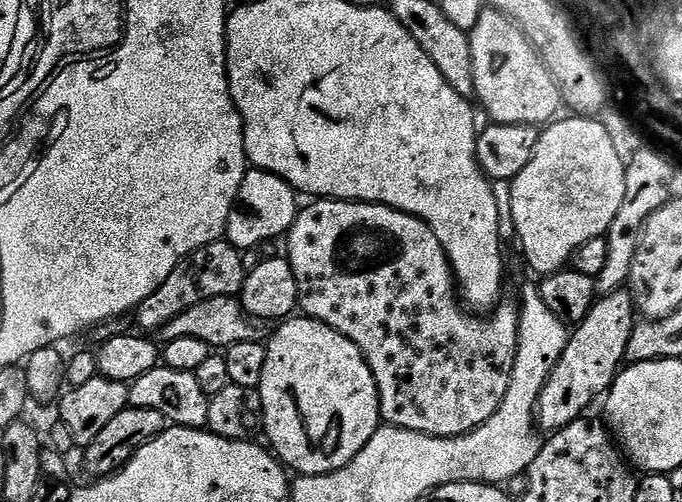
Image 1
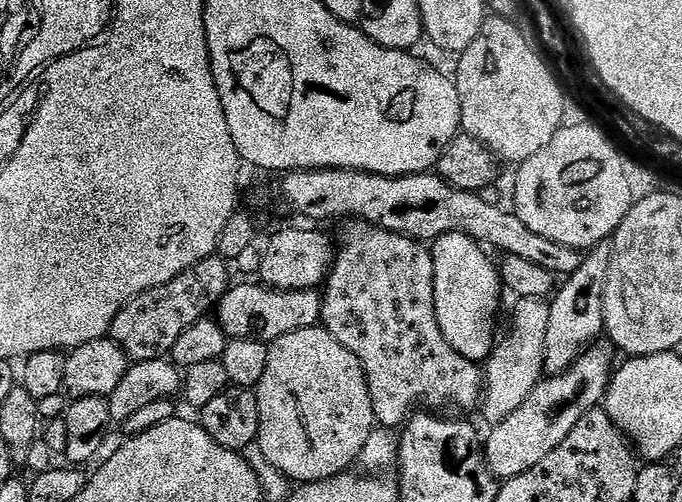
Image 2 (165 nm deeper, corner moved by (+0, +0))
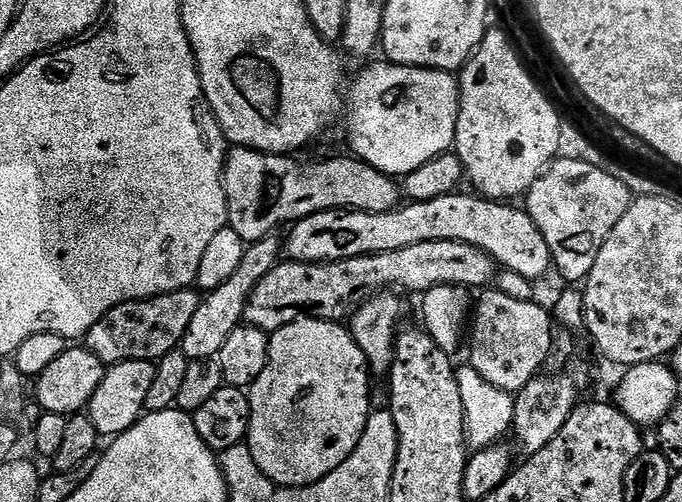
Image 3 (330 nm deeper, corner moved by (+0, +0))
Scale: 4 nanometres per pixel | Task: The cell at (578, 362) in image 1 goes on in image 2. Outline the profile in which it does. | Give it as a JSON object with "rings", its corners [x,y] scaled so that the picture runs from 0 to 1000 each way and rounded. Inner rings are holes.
{"rings":[[[875,681],[867,687],[831,737],[793,755],[783,777],[777,777],[777,793],[771,793],[771,801],[765,801],[754,825],[723,843],[721,863],[713,869],[708,888],[716,932],[729,958],[771,944],[777,928],[789,928],[789,920],[795,920],[806,896],[824,888],[830,865],[836,865],[836,857],[853,841],[853,825],[881,811],[886,791],[891,787],[891,759],[897,755],[900,739],[897,701],[900,693],[896,683]]]}

